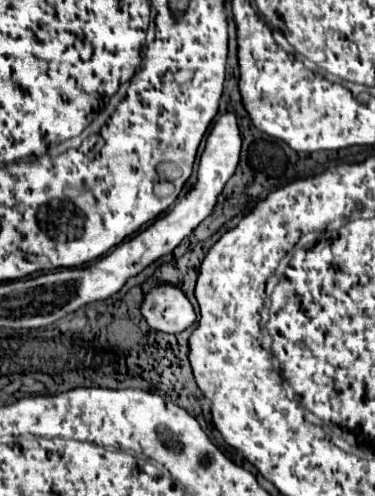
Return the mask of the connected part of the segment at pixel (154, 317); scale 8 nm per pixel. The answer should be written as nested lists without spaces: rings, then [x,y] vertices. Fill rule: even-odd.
[[[161,284],[149,290],[145,294],[141,314],[151,328],[165,334],[181,334],[197,318],[187,296],[171,284]]]

